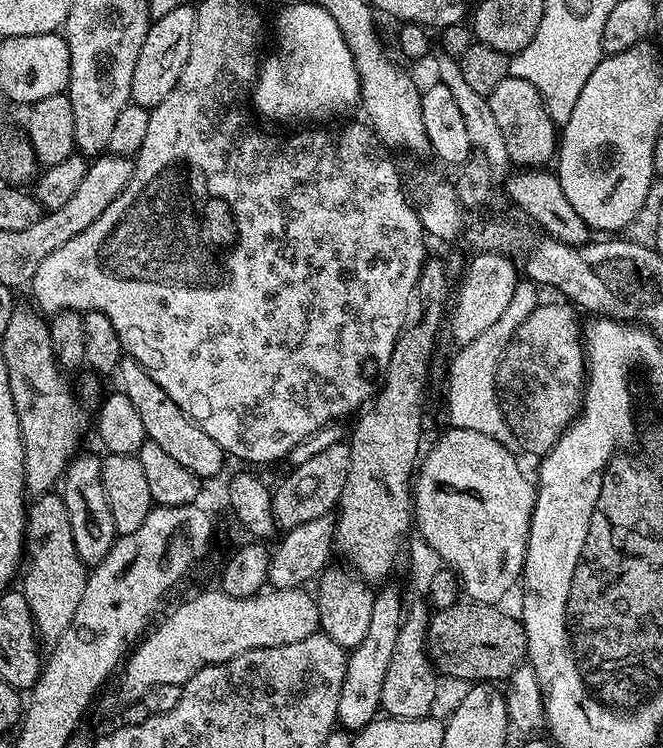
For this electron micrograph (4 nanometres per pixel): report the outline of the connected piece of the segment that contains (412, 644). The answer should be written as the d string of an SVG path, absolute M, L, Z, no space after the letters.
M425 601L409 603L380 695L381 709L393 719L417 720L432 713L432 701L437 694L439 677L427 653L429 619L430 608Z

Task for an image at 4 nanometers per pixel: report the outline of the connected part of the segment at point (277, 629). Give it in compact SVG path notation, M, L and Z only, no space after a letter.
M304 586L273 587L250 598L230 598L230 594L213 590L182 601L139 641L139 647L123 663L119 673L121 701L143 701L146 690L162 684L183 686L198 670L238 658L238 654L255 648L290 646L290 642L310 638L320 631L320 611L316 596L308 590Z

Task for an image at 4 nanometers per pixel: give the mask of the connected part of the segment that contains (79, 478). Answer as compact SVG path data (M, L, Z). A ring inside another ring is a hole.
M76 454L68 461L62 477L62 495L66 510L70 514L70 528L74 530L74 544L78 550L78 558L82 558L86 566L95 566L103 562L118 538L114 514L110 514L110 502L106 502L106 486L102 486L100 462L99 455Z

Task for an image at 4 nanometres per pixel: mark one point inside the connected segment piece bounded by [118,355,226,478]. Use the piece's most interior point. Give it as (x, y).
(166, 423)

